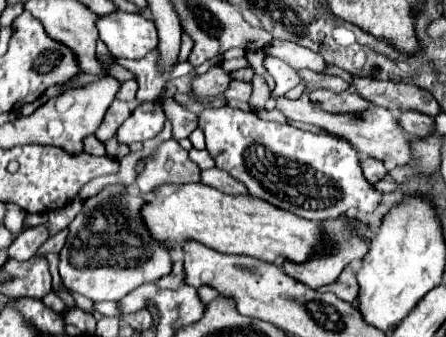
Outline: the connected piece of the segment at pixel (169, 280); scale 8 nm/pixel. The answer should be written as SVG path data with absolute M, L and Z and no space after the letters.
M179 249L173 251L173 273L169 273L167 277L159 279L157 285L165 287L165 289L177 289L179 283L185 279L185 271L183 271L183 253Z

